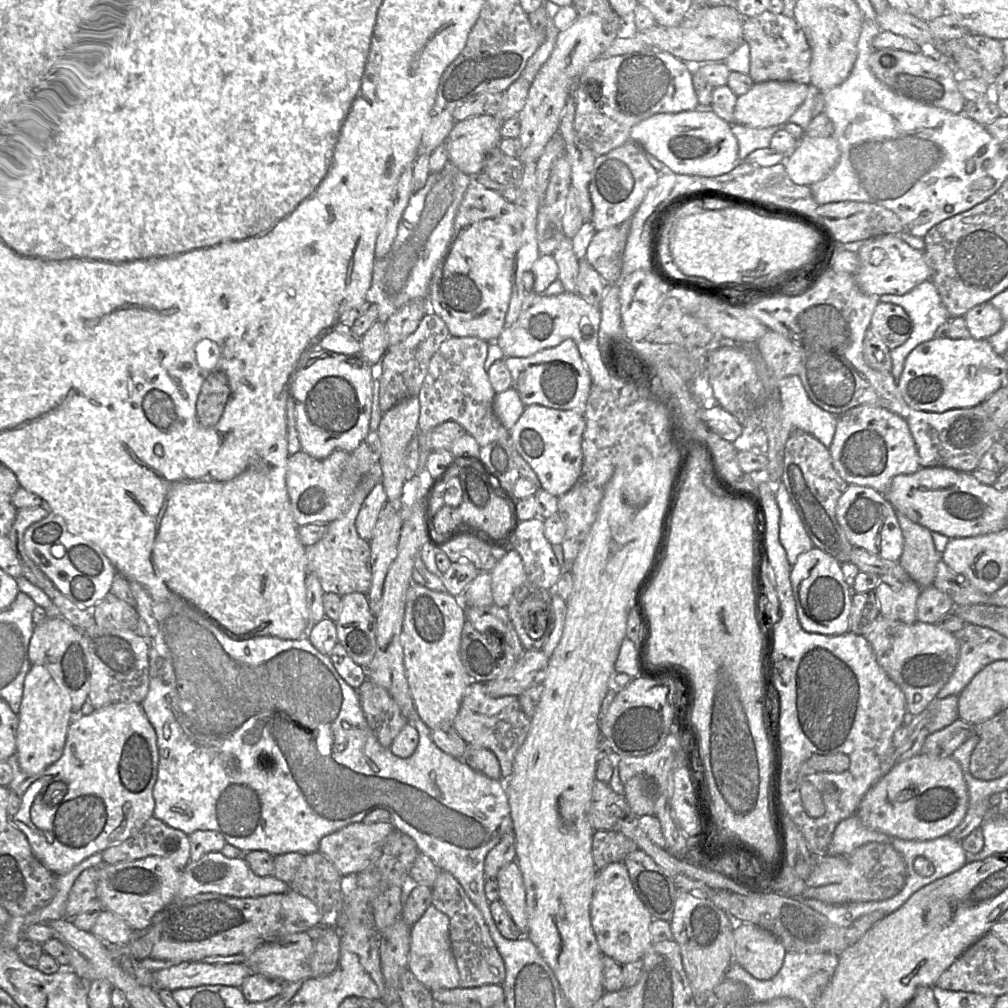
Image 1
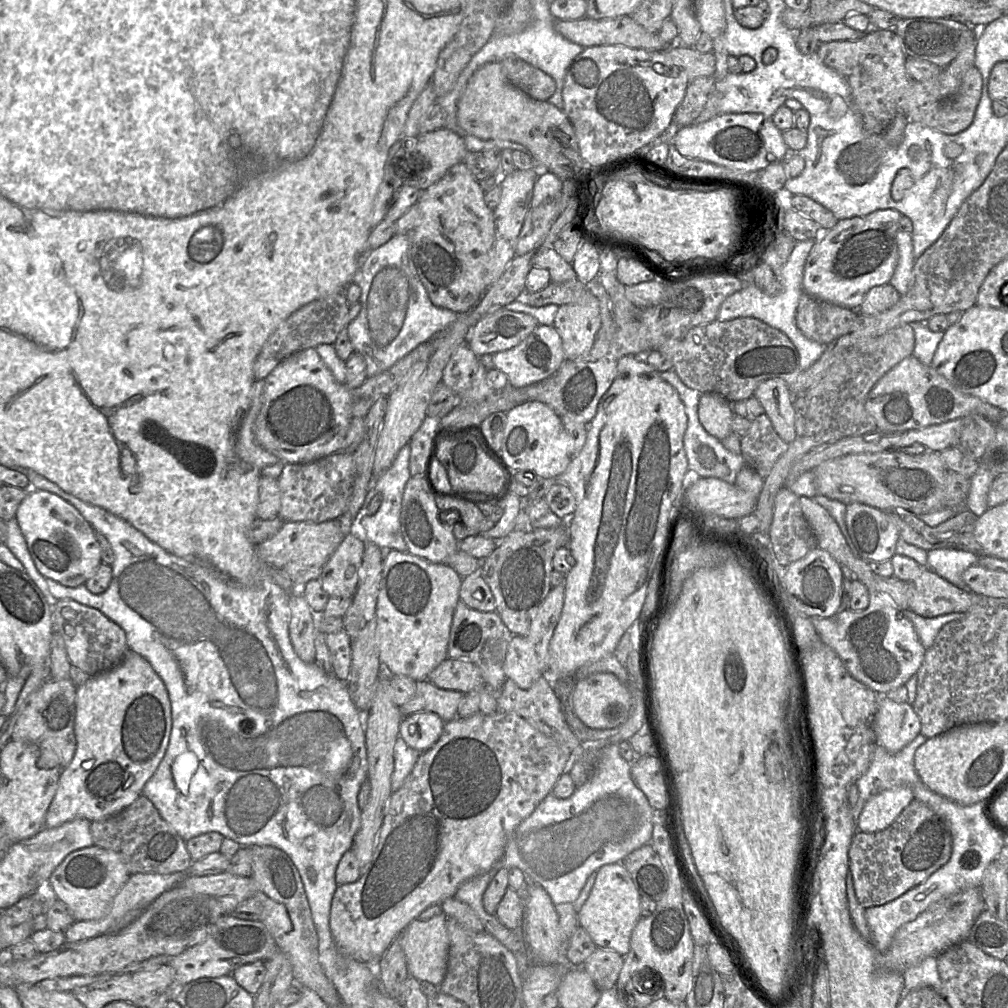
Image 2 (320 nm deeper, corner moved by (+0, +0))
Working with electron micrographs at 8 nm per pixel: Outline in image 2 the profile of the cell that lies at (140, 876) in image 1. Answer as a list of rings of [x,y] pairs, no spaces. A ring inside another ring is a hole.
[[[93,844],[71,852],[53,871],[49,884],[57,899],[68,906],[75,921],[97,920],[110,911],[115,896],[129,877],[117,853]]]

